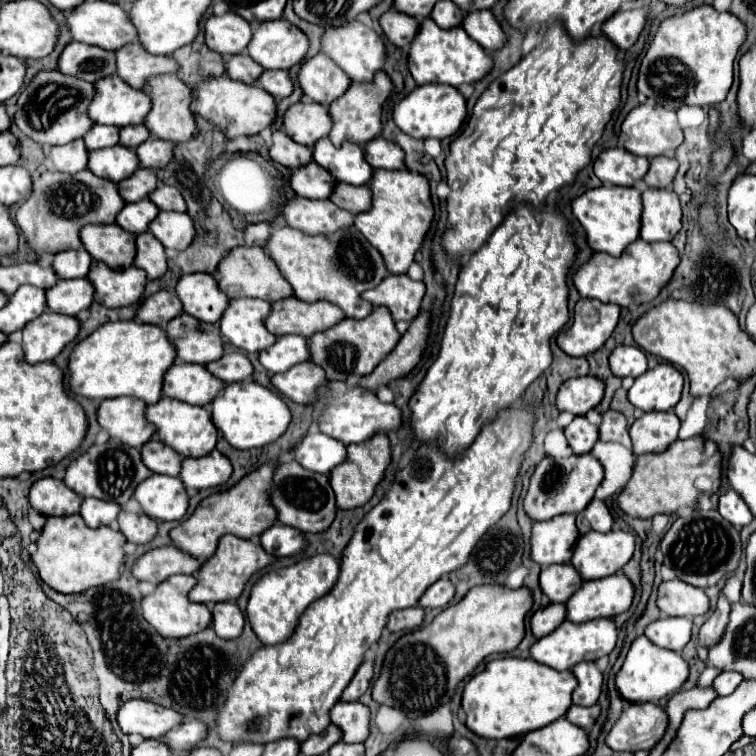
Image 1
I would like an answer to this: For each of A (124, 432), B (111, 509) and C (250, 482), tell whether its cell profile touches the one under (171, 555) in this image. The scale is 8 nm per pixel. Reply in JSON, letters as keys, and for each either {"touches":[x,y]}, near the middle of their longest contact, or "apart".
{"A":"apart","B":"apart","C":{"touches":[187,553]}}

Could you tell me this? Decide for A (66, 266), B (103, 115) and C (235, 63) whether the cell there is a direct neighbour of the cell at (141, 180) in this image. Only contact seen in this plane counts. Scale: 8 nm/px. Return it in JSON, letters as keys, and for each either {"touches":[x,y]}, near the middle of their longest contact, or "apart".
{"A":"apart","B":"apart","C":"apart"}

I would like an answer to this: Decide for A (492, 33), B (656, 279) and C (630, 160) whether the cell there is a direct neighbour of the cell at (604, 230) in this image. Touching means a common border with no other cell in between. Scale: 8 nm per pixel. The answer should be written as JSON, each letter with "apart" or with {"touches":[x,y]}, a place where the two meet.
{"A":"apart","B":{"touches":[621,252]},"C":{"touches":[620,185]}}

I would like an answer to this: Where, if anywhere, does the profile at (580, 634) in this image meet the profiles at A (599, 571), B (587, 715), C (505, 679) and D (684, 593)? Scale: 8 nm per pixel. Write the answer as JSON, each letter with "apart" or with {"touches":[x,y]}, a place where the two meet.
{"A":"apart","B":"apart","C":{"touches":[549,666]},"D":"apart"}

